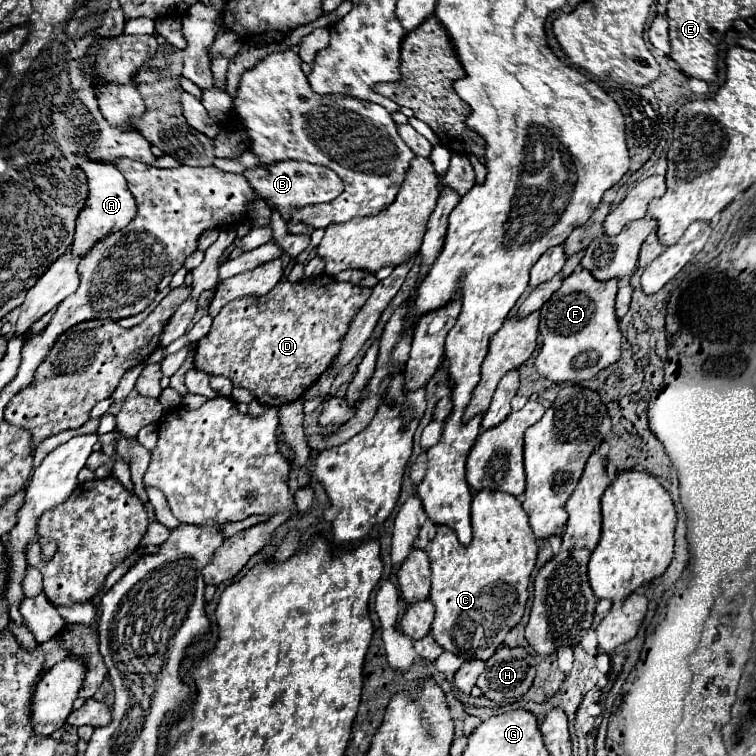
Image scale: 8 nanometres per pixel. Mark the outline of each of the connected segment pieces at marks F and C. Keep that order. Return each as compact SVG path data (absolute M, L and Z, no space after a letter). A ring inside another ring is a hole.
M584 267L564 279L562 287L540 309L540 335L544 337L542 351L534 367L544 379L558 383L580 383L592 379L602 369L620 359L622 331L618 327L616 305L618 279L598 281Z
M480 491L472 501L474 539L468 547L460 545L450 527L438 527L430 543L432 591L430 601L436 607L432 637L444 651L460 655L466 661L488 661L504 645L506 633L514 629L526 609L530 575L536 565L538 545L528 527L528 515L520 499L502 491Z

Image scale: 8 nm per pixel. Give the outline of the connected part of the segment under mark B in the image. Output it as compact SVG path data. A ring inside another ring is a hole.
M276 161L270 165L256 165L250 167L248 173L244 173L248 183L252 183L252 189L270 205L274 205L282 219L290 223L292 211L308 207L308 205L318 205L318 203L328 203L336 199L344 185L342 179L328 167L324 165L314 165L314 163L300 163L300 161Z

